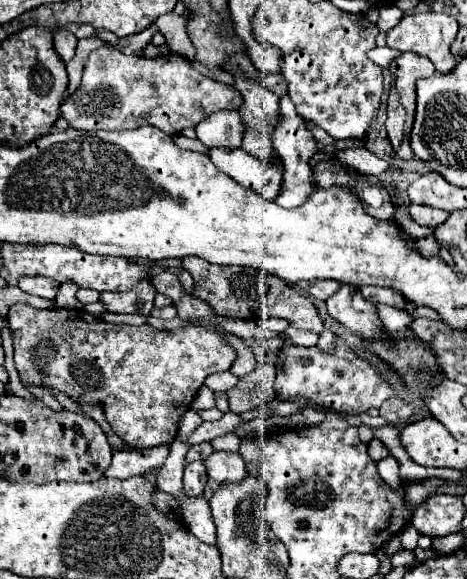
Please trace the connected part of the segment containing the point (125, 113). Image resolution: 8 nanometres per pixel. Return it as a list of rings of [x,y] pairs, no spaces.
[[[104,45],[90,53],[90,59],[86,61],[86,67],[82,73],[80,87],[62,103],[62,117],[70,123],[72,129],[82,129],[82,131],[96,131],[96,129],[122,131],[122,129],[138,129],[144,125],[152,125],[162,129],[168,135],[174,135],[186,127],[196,127],[202,119],[206,119],[216,111],[238,109],[240,101],[242,97],[238,89],[200,75],[192,67],[192,63],[182,55],[170,53],[164,57],[146,59],[142,55],[124,55]]]

